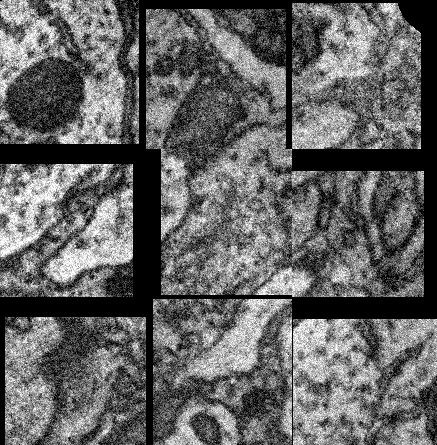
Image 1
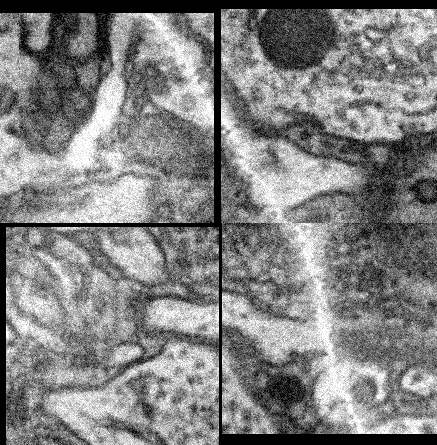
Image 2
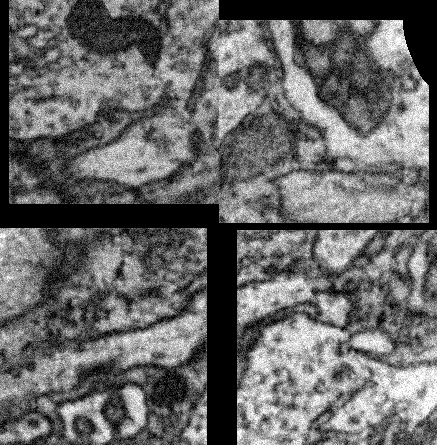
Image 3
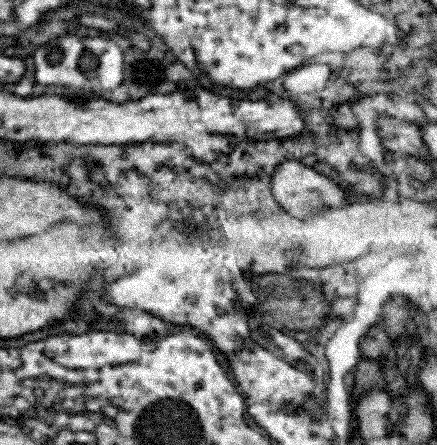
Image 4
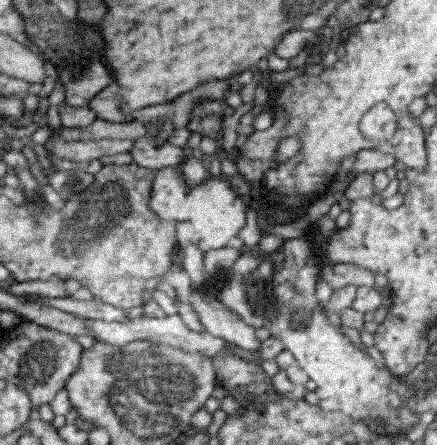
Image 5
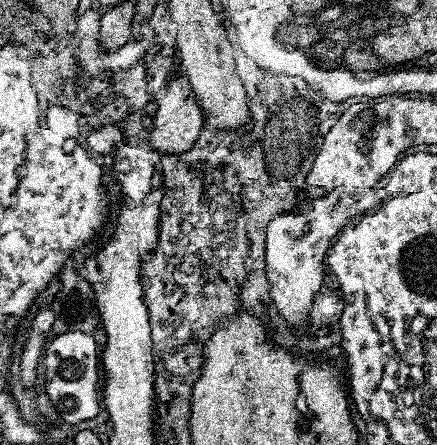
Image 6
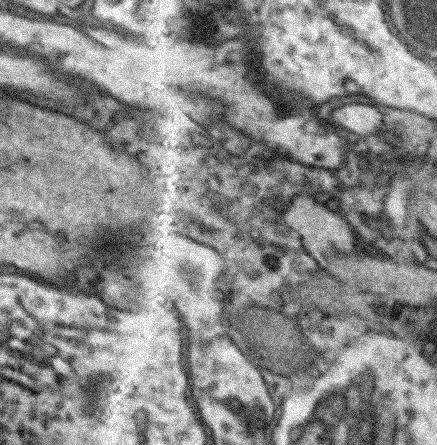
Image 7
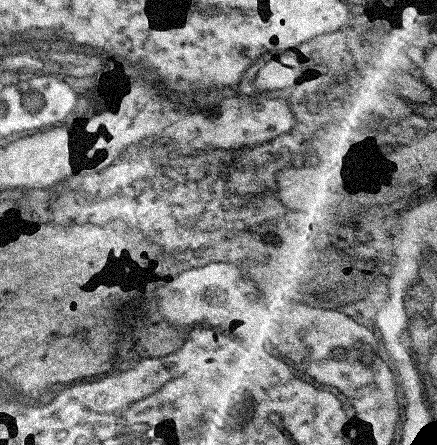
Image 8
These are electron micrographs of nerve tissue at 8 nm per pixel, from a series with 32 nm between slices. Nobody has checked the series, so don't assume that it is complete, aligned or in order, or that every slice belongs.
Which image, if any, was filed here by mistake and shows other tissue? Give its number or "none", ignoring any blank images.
5

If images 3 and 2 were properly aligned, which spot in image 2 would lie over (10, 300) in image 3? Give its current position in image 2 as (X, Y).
(416, 254)

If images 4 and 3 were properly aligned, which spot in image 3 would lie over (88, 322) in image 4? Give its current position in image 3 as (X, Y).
(55, 144)

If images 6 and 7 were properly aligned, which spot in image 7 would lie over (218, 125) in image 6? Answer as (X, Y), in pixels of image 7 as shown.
(311, 278)

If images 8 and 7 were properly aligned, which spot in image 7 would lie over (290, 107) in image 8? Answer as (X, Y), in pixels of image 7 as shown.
(347, 152)

